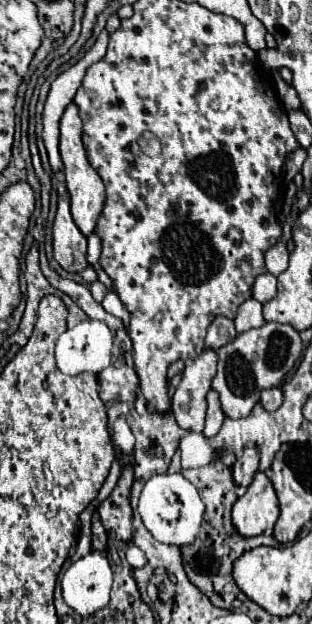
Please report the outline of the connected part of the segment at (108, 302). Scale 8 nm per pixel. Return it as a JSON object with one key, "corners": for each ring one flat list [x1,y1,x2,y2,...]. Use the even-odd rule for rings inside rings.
{"corners":[[108,291,108,293,106,293,106,297,102,299,102,307,104,307,110,315,122,319,124,325,128,325,128,321,130,321,130,313,126,311,126,307,122,305,122,301,118,299,118,295,116,295,114,291]]}

